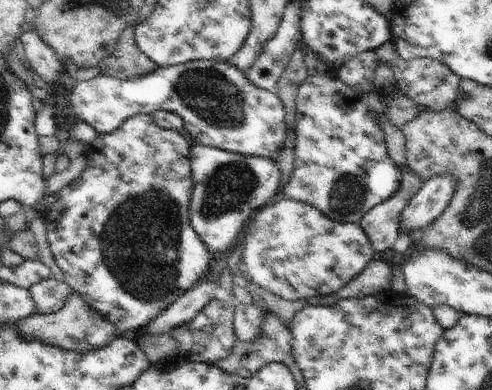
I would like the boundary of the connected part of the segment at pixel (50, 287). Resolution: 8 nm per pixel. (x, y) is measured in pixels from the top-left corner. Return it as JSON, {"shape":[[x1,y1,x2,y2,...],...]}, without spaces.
{"shape":[[51,277,32,285,29,293,35,302,37,314,52,314,62,309,73,290,65,281,60,282]]}

